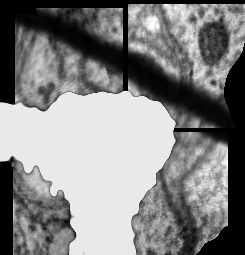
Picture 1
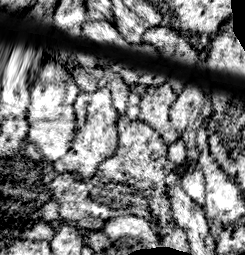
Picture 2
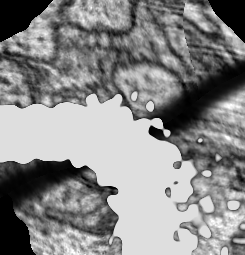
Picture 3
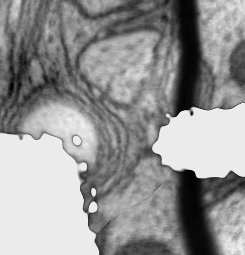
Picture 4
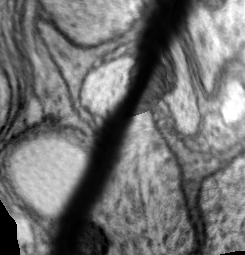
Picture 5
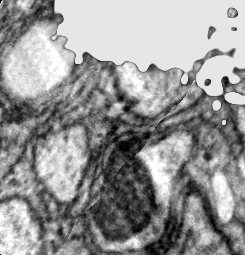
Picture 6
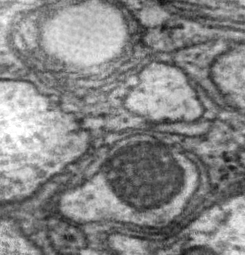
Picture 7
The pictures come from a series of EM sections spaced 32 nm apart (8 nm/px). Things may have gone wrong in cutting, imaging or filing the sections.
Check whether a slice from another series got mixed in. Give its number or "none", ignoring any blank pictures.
2

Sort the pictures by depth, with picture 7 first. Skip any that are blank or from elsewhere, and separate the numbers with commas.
7, 6, 5, 4, 3, 1

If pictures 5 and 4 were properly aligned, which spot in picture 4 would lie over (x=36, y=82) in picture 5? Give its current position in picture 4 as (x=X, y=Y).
(x=39, y=44)

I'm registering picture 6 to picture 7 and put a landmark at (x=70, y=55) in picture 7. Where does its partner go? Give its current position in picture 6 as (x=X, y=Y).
(x=61, y=58)

